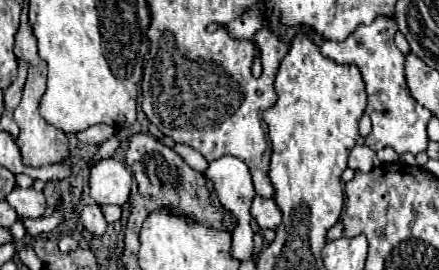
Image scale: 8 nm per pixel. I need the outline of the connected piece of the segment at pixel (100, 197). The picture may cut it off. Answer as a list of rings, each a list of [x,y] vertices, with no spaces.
[[[105,159],[91,167],[91,197],[99,205],[125,205],[131,195],[133,175],[117,159]]]

